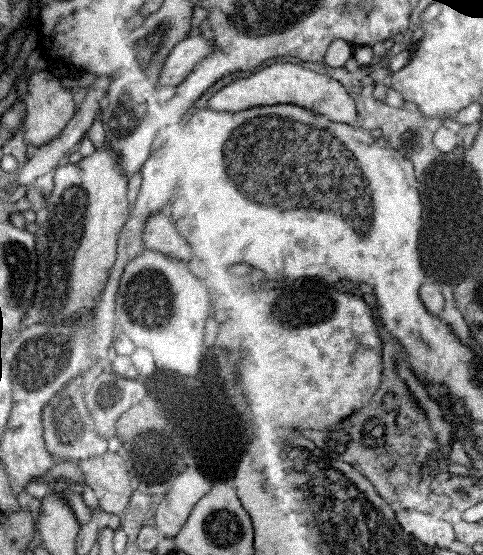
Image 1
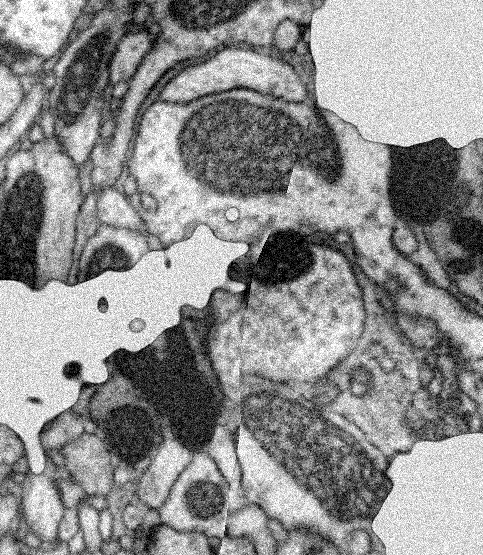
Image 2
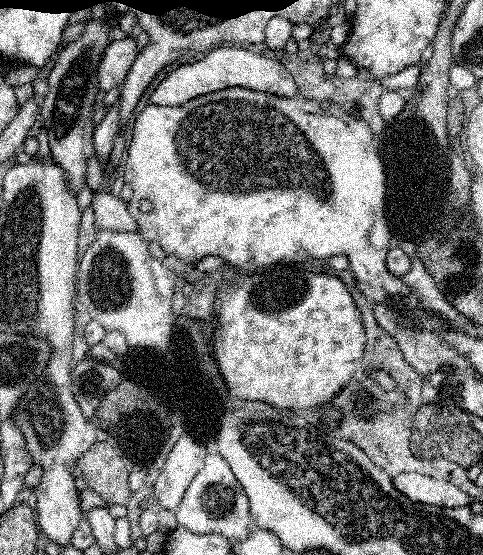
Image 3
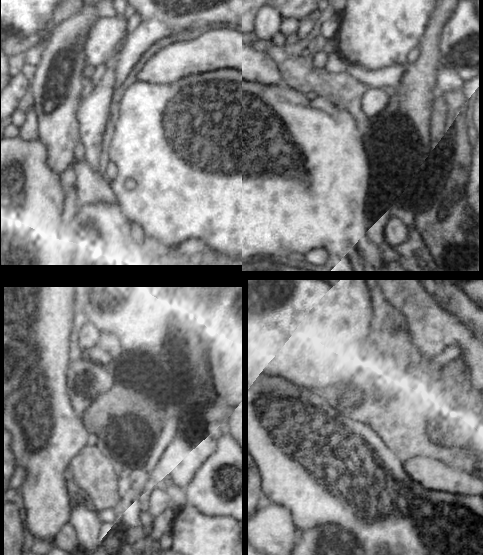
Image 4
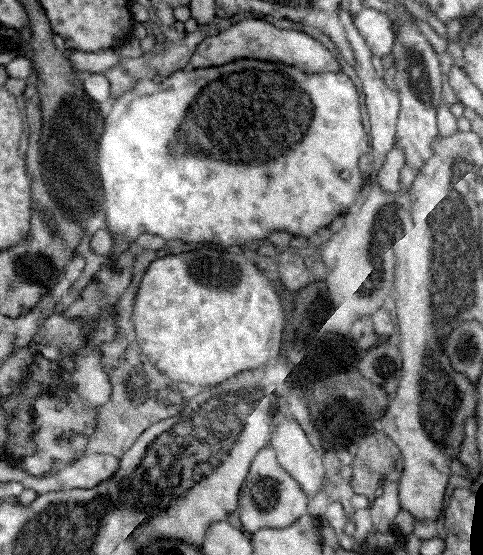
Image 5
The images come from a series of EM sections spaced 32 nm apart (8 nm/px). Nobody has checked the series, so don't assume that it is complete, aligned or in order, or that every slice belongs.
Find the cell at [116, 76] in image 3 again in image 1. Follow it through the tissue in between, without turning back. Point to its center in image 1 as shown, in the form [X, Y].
[192, 50]

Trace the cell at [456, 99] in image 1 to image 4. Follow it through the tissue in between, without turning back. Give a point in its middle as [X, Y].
[389, 6]

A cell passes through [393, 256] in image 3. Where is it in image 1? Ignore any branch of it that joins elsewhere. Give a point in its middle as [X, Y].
[431, 294]

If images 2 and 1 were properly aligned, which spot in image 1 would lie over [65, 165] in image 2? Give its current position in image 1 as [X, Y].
[112, 183]

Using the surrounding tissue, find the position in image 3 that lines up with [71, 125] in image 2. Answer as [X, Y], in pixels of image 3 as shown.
[66, 134]

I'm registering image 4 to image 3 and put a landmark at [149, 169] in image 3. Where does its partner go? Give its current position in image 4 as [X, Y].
[136, 146]

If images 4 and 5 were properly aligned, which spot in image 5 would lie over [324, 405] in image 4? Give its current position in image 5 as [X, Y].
[195, 403]

